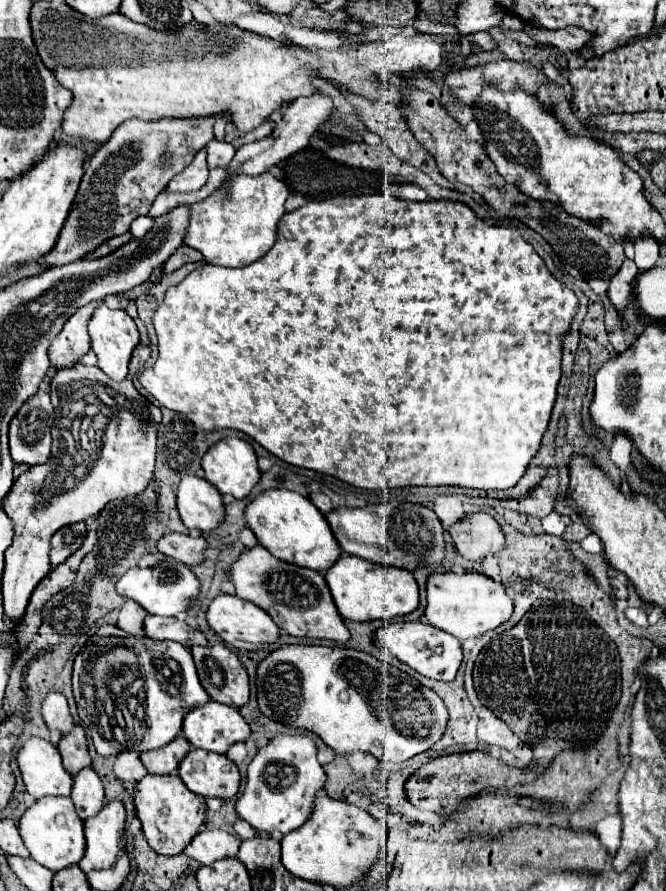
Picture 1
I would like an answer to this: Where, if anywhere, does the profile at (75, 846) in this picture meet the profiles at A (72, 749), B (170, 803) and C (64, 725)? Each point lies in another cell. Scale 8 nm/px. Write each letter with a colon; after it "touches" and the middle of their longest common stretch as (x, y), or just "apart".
A: apart
B: apart
C: apart

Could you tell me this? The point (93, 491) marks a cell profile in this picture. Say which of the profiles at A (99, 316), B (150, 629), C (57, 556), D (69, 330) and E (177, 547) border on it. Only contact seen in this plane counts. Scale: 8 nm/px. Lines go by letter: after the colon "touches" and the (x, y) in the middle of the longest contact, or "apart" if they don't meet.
A: touches (128, 369)
B: apart
C: touches (53, 534)
D: touches (68, 367)
E: apart

